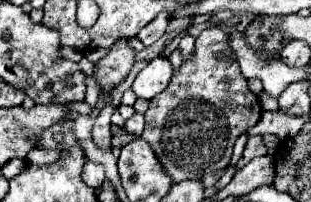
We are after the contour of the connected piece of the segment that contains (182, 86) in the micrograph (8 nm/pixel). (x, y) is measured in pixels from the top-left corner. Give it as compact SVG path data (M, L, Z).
M217 26L205 28L189 60L173 70L169 86L149 102L141 138L153 148L165 174L173 182L217 176L229 166L235 140L261 118L259 98L247 88L247 78L221 58L225 32Z

